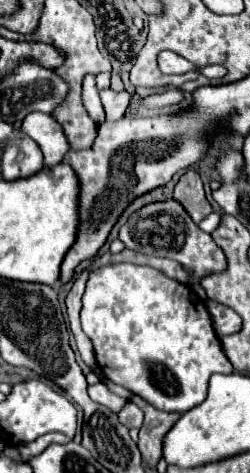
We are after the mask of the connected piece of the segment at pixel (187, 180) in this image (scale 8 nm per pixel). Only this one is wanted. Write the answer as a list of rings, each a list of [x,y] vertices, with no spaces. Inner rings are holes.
[[[186,171],[180,181],[174,187],[174,199],[184,205],[192,221],[200,223],[206,215],[212,213],[212,205],[208,203],[202,187],[202,179],[196,171]],[[204,203],[206,203],[206,213],[204,213]]]

